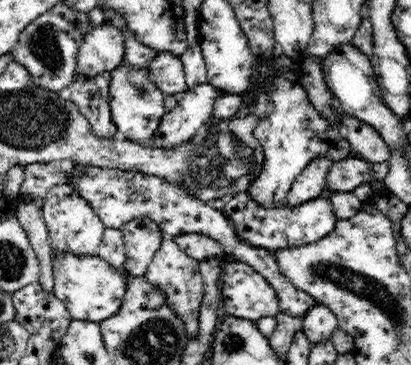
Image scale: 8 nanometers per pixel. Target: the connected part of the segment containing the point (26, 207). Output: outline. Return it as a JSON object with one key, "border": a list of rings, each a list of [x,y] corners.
{"border":[[[20,201],[16,203],[17,219],[29,236],[30,244],[41,263],[39,283],[48,292],[53,292],[53,257],[51,256],[51,240],[48,229],[42,218],[41,208],[37,202]]]}

